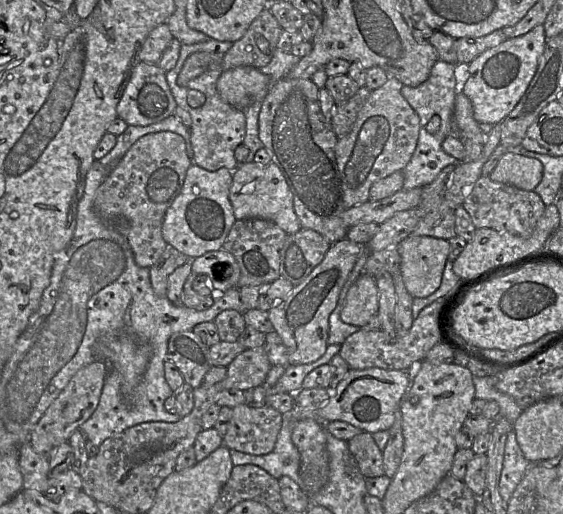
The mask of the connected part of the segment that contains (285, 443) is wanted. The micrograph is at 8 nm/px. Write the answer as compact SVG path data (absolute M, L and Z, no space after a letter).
M296 404L294 408L282 415L282 428L279 432L275 447L266 455L251 455L230 449L233 465L256 465L270 475L279 479L283 476L290 477L302 489L302 480L299 475L300 453L292 441L292 432L298 420L299 412L310 412Z

